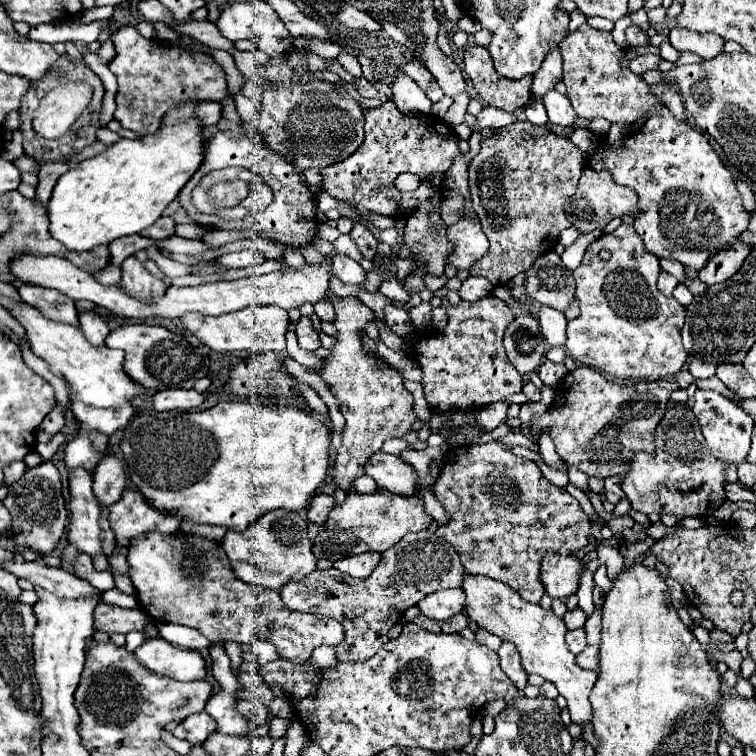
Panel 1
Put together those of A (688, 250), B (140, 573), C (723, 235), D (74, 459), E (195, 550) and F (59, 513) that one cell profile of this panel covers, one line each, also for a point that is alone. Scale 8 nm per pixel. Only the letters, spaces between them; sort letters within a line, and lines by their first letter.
A C
B E
D
F

